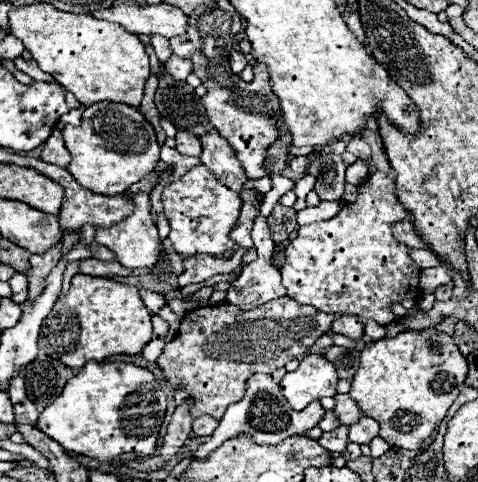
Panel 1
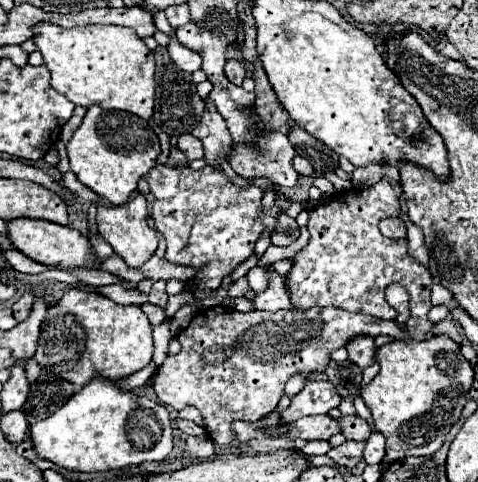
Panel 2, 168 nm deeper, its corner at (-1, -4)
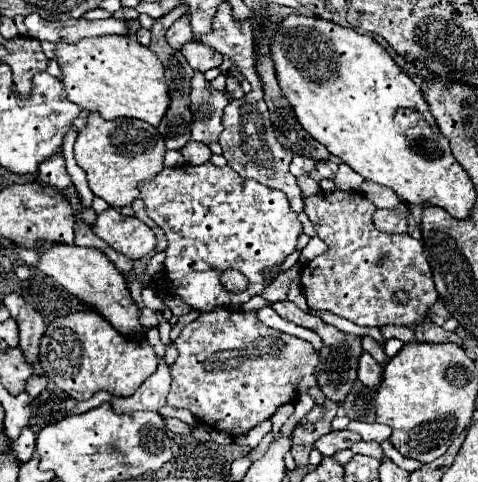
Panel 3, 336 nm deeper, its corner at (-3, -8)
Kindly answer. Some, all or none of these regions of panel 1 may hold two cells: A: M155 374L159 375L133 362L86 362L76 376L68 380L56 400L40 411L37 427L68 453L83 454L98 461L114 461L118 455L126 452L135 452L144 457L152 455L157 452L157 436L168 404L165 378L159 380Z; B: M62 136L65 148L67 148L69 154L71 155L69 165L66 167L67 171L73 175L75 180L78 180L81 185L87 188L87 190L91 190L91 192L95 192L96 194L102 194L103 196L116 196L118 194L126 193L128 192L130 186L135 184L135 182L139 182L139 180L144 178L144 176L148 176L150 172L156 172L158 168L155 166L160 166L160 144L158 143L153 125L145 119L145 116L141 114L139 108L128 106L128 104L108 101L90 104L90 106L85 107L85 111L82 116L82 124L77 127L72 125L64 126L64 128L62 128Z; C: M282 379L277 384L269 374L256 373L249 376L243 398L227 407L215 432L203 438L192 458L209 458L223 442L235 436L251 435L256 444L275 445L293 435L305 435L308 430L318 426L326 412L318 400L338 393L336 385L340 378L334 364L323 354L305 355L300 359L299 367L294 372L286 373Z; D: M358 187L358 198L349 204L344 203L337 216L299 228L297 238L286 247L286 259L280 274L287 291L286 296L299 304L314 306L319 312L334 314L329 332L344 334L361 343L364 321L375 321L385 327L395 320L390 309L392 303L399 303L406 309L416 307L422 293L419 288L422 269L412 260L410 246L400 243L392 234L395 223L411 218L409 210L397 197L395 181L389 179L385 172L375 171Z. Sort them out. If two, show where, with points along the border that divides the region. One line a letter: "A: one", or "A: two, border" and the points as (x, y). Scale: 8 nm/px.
A: one
B: one
C: two, border (280, 384), (281, 394), (297, 410), (300, 410), (313, 400), (317, 401)
D: two, border (335, 315), (338, 312), (347, 311), (358, 315), (364, 320)

